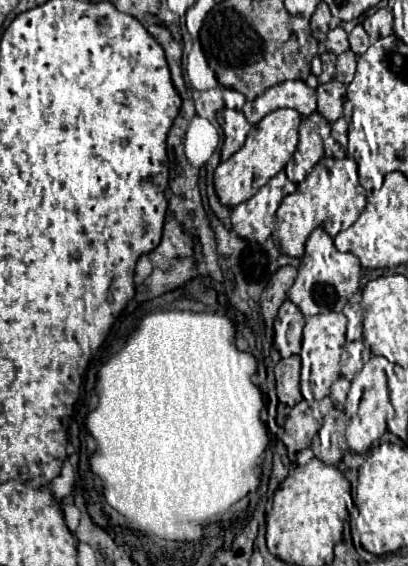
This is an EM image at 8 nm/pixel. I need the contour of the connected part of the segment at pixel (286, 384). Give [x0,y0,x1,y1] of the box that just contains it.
[274,355,302,406]

